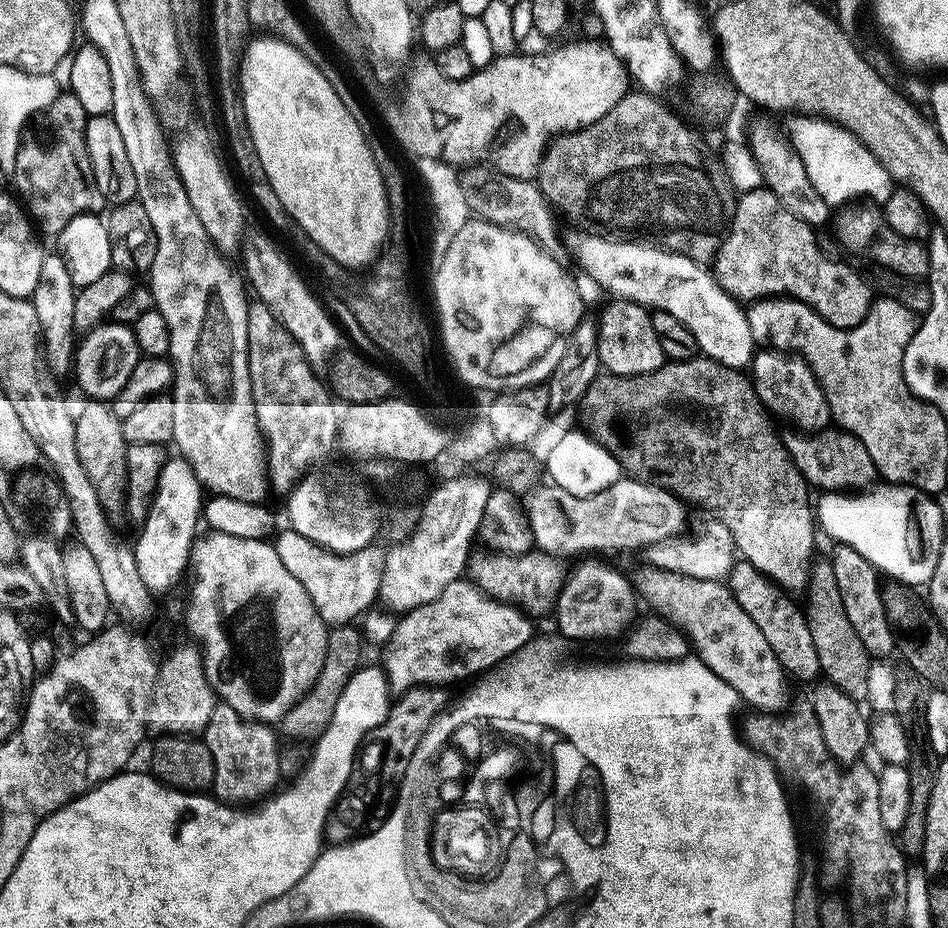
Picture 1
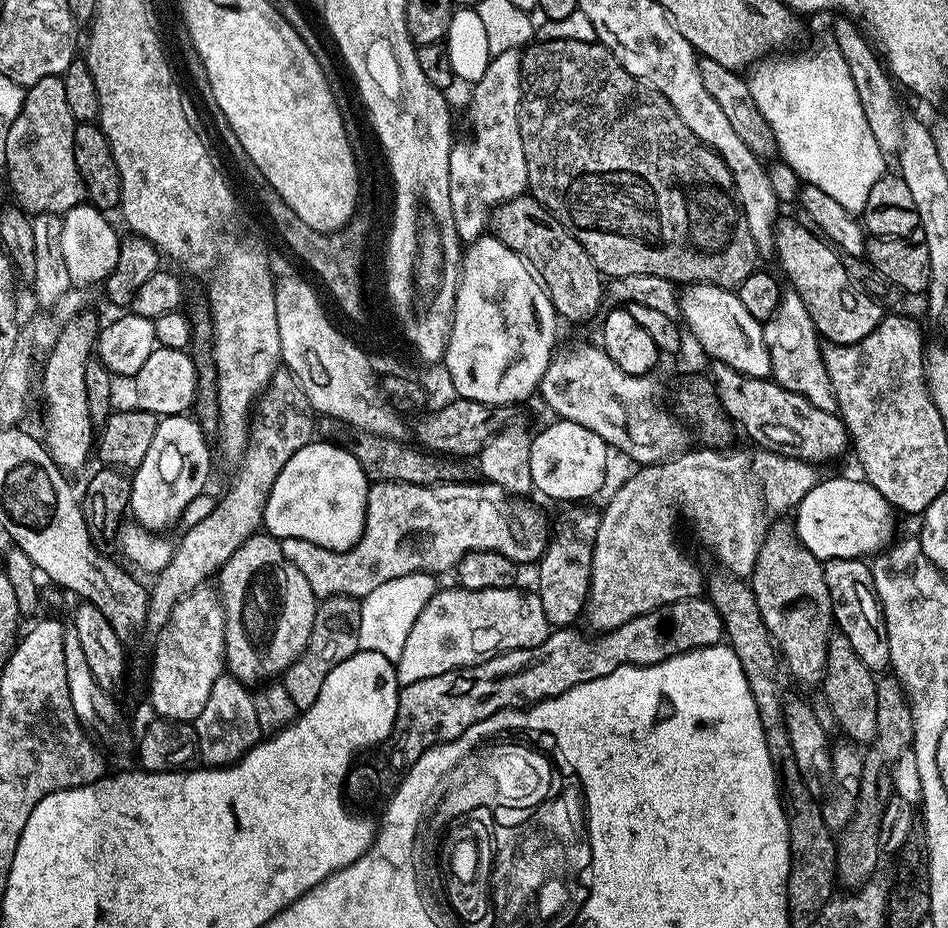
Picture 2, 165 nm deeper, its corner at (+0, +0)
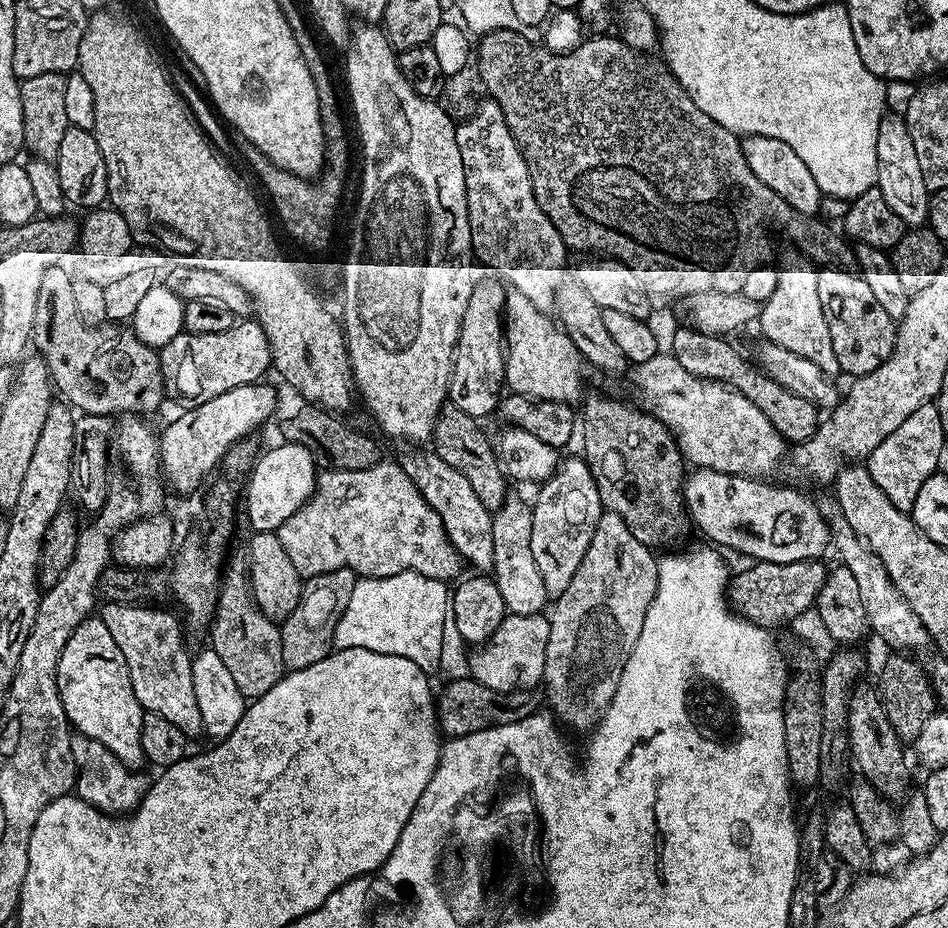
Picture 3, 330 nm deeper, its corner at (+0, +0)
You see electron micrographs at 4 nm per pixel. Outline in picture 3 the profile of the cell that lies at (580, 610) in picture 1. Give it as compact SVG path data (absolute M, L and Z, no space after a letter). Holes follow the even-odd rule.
M583 458L561 459L554 475L543 481L539 488L536 501L532 500L530 504L533 516L531 553L542 574L548 598L555 600L566 592L570 578L574 578L574 570L578 570L582 558L586 558L590 538L594 538L594 530L600 521L602 505L594 474Z

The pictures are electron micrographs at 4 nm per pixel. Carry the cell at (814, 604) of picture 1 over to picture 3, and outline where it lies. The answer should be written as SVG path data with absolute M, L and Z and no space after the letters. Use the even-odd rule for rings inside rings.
M863 686L857 687L848 703L848 746L851 759L864 776L882 795L893 802L900 802L908 796L913 787L908 777L908 760L904 757L905 745L894 730L890 718L884 713L883 703L875 691Z

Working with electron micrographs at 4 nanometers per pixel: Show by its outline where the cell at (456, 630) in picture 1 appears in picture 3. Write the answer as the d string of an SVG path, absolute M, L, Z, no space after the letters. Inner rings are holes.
M508 614L494 630L491 638L472 656L471 679L476 680L482 686L490 686L490 690L499 692L514 692L517 690L532 690L544 679L544 663L546 662L546 642L550 642L550 622L544 614Z

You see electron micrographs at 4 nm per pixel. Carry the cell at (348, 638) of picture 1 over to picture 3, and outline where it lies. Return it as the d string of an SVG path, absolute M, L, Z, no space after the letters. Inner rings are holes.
M343 568L342 570L330 570L326 574L310 576L303 581L298 606L294 606L292 613L285 616L279 625L282 636L282 662L288 672L297 672L306 666L314 666L314 662L322 662L322 658L326 658L328 653L333 651L332 639L338 622L350 602L350 594L354 594L357 579L356 573L351 572L349 568Z

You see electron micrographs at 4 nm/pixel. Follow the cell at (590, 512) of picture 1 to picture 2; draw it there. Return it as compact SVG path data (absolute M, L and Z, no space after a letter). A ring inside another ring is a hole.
M386 482L385 484L373 483L368 490L368 505L366 506L366 522L364 523L364 533L358 543L350 550L345 552L335 552L334 550L326 550L322 546L314 546L314 542L306 542L302 538L286 538L280 541L282 546L282 554L294 566L298 566L298 570L302 570L302 578L306 578L306 582L310 582L310 590L318 598L327 598L330 596L355 596L362 598L366 594L370 594L370 590L378 590L378 586L382 586L382 582L386 582L390 578L402 578L411 572L430 572L433 574L441 574L440 572L451 573L455 569L464 556L471 552L497 552L504 555L506 559L515 561L517 565L532 564L535 565L543 556L545 548L548 546L550 539L550 524L544 520L540 520L540 516L528 504L511 504L513 502L503 489L496 484L489 482L479 482L480 484L468 484L469 482L453 482L451 484L431 484L430 486L414 486L413 484L395 484L394 482Z

